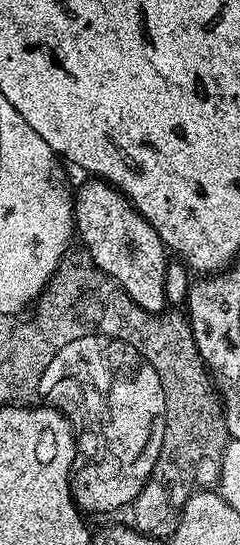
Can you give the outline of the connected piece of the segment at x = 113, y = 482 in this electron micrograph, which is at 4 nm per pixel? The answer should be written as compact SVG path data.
M101 331L85 333L77 338L72 338L66 344L62 344L58 352L54 352L48 364L42 368L42 374L48 376L48 382L44 386L44 404L61 408L76 431L74 464L70 468L70 494L74 497L75 506L86 516L91 516L90 514L114 514L117 510L119 512L125 511L130 503L138 499L137 490L142 485L142 480L146 476L150 464L154 463L160 456L160 448L164 444L166 405L164 404L164 393L160 386L160 378L156 374L155 365L133 343L130 343L129 339L120 338L118 335L107 334L107 332Z

